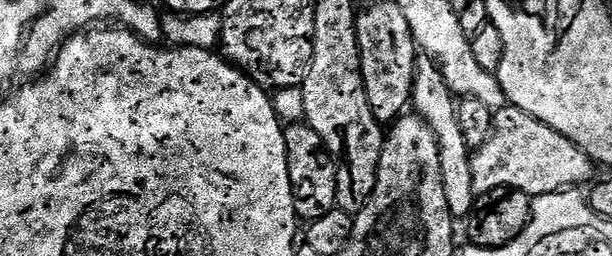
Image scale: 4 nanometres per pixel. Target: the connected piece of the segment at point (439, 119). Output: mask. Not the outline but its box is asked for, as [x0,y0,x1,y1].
[412,57,477,217]

